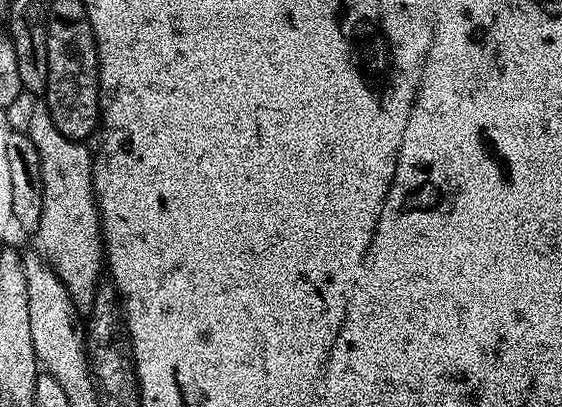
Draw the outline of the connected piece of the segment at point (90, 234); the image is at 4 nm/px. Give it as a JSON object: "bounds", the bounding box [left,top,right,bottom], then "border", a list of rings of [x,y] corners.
{"bounds":[26,105,104,309],"border":[[[39,105],[28,115],[26,133],[30,141],[34,141],[34,149],[38,149],[38,161],[42,161],[42,221],[34,233],[39,254],[43,255],[52,267],[56,276],[63,281],[70,297],[81,309],[91,308],[96,289],[101,282],[104,257],[104,237],[100,229],[100,211],[96,208],[96,197],[92,194],[93,152],[87,151],[83,142],[58,133],[54,125],[54,117],[50,117],[47,106]]]}

